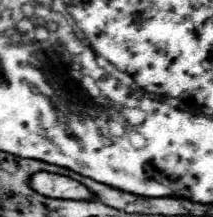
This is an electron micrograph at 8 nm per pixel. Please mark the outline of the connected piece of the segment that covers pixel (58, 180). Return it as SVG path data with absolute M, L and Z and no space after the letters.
M37 172L29 176L29 186L49 198L69 198L69 200L87 200L91 198L91 192L79 184L77 180L71 180L67 176L51 174L51 172Z

